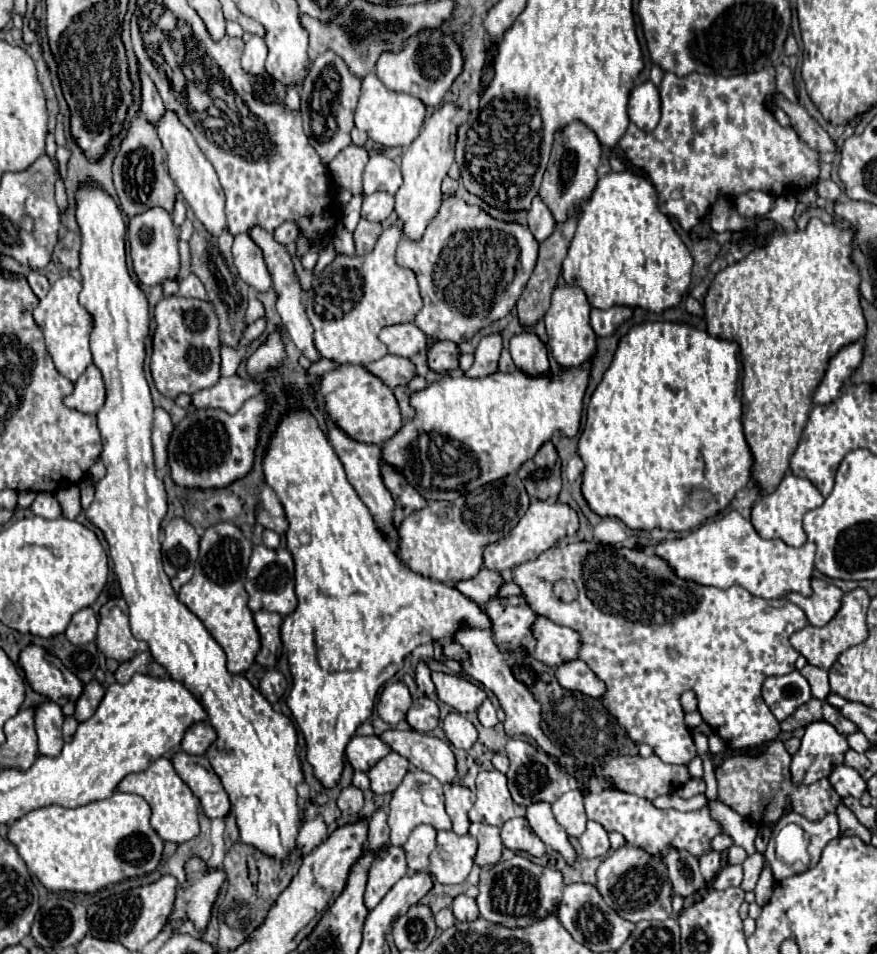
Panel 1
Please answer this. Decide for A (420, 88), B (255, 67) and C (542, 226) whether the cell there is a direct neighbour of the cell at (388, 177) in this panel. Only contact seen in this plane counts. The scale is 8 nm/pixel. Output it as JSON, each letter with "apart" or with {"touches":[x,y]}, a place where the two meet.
{"A":"apart","B":"apart","C":"apart"}

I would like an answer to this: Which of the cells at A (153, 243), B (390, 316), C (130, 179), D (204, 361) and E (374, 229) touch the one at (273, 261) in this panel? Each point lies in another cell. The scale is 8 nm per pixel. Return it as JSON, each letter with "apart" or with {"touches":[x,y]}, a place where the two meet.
{"A":"apart","B":{"touches":[312,327]},"C":"apart","D":"apart","E":"apart"}

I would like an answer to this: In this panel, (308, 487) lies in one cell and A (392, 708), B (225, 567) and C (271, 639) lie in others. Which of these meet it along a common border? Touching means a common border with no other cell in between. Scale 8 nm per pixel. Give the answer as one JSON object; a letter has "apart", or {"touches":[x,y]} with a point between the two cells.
{"A":{"touches":[377,696]},"B":"apart","C":{"touches":[280,634]}}

